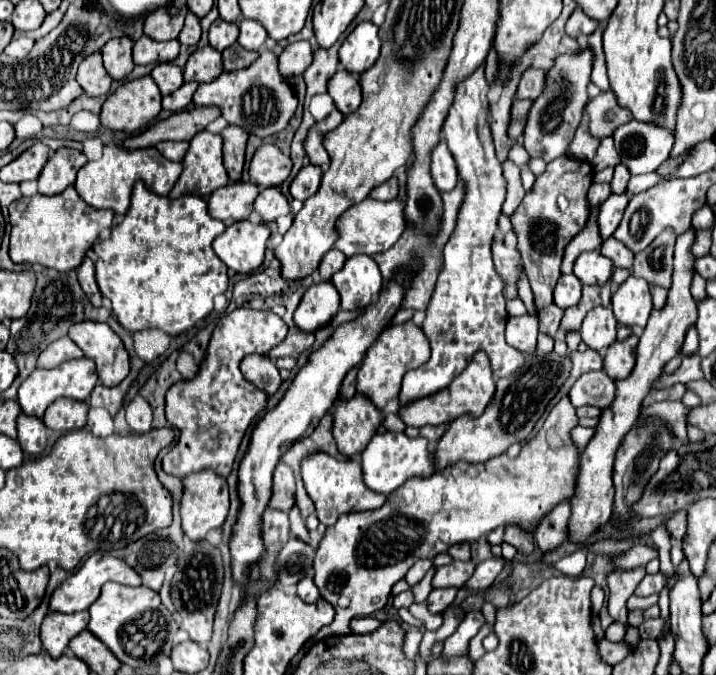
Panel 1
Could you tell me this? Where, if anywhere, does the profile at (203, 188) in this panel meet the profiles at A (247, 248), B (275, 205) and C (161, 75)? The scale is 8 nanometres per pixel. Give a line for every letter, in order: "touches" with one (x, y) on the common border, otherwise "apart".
A: apart
B: apart
C: apart

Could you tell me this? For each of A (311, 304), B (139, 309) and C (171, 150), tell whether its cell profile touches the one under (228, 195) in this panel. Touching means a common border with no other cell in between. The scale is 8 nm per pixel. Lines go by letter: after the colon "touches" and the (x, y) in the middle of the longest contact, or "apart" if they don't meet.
A: apart
B: touches (211, 215)
C: apart

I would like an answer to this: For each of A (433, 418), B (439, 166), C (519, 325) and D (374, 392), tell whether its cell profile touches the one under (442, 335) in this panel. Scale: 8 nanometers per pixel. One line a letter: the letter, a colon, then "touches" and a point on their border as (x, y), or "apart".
A: touches (456, 376)
B: touches (453, 158)
C: touches (506, 340)
D: touches (419, 365)

